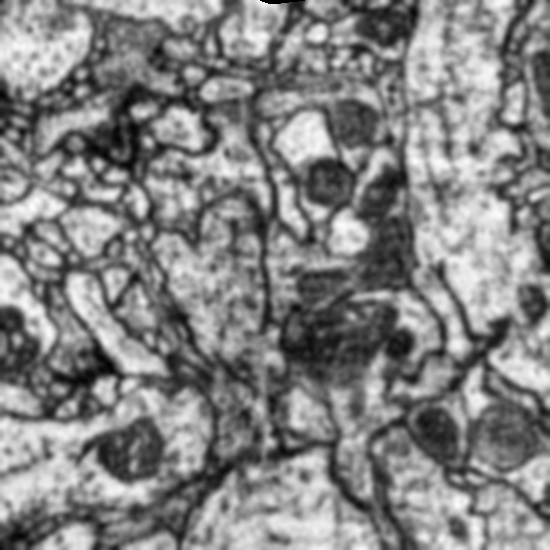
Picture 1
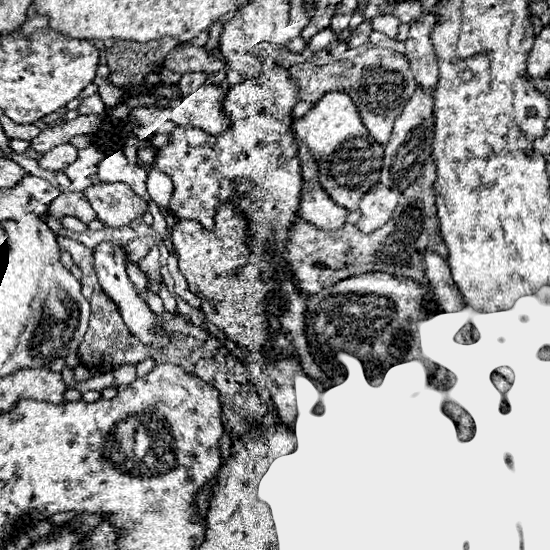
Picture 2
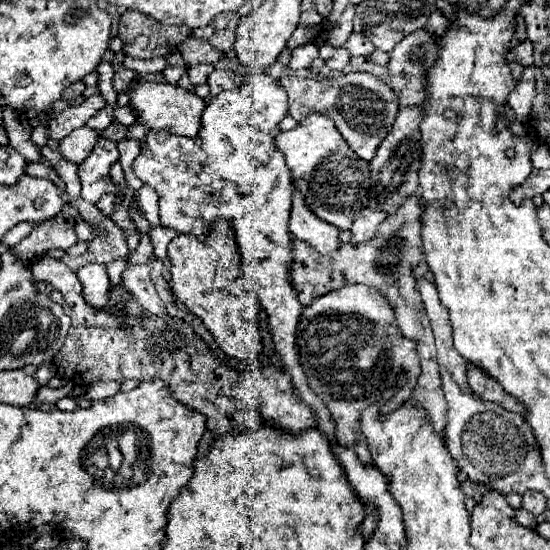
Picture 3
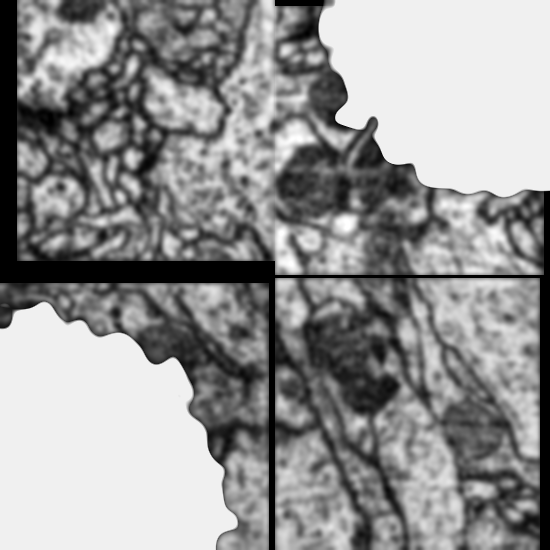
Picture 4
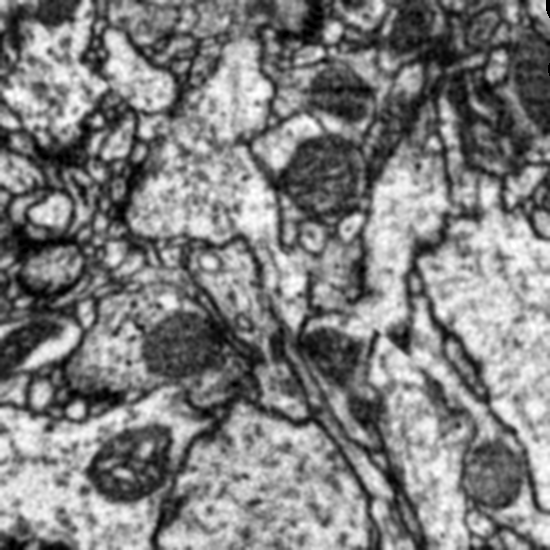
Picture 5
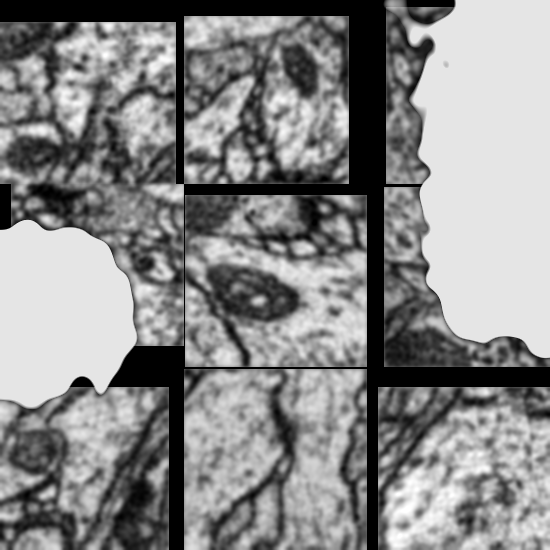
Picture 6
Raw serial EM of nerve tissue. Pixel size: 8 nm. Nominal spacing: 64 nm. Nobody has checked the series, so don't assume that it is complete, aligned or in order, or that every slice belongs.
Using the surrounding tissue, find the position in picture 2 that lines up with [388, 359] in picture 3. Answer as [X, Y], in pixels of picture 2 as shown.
[403, 346]

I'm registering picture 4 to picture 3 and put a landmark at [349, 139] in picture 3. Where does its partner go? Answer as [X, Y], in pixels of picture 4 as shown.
[323, 134]

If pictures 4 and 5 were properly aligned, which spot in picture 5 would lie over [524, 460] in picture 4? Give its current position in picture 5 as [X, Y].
[546, 515]

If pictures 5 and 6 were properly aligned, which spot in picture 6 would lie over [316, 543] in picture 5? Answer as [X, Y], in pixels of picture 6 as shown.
[444, 529]

